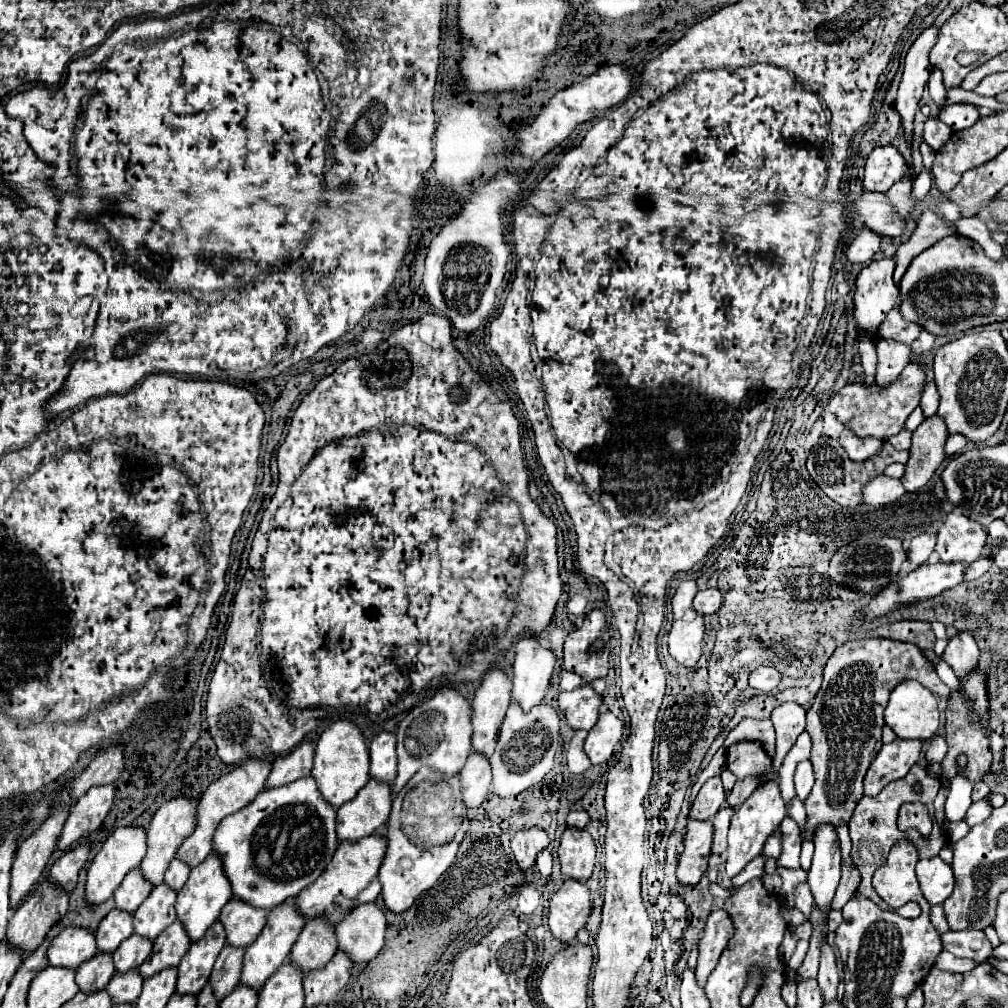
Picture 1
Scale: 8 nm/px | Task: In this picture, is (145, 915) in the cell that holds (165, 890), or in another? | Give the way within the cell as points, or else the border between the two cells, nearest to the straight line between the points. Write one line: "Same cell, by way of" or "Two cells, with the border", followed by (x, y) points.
Same cell, by way of (153, 902)

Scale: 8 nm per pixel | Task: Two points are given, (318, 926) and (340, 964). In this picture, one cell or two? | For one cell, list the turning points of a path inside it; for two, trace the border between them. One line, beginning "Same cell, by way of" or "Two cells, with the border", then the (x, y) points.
Two cells, with the border (304, 973), (325, 967), (338, 949)

